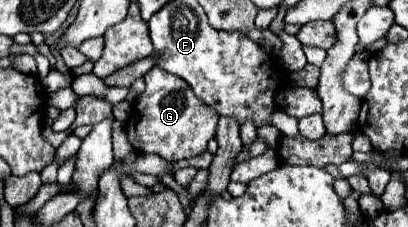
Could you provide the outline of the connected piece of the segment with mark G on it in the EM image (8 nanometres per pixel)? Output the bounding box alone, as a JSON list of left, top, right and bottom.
[126,67,218,163]

